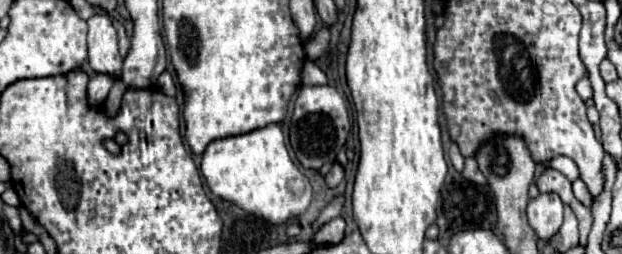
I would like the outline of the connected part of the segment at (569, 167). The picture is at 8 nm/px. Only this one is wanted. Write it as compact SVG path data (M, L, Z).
M561 156L561 160L557 160L557 162L545 162L543 168L559 170L559 172L565 174L571 182L573 182L575 178L579 178L579 168L577 168L577 164L575 164L571 158L565 158L565 156Z

